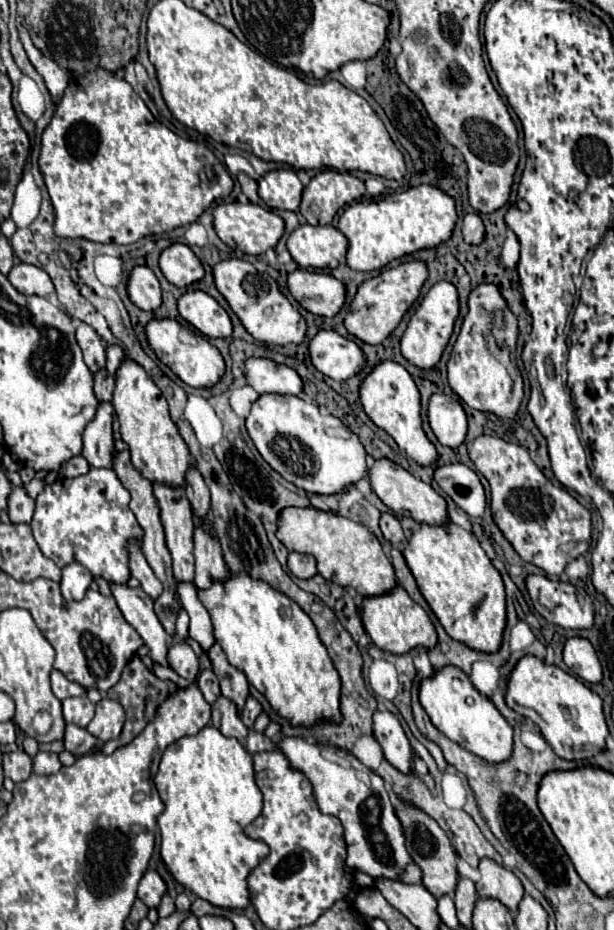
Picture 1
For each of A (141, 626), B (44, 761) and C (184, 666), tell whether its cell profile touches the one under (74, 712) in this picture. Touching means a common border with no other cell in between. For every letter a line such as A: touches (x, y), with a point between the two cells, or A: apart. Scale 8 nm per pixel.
A: apart
B: apart
C: apart

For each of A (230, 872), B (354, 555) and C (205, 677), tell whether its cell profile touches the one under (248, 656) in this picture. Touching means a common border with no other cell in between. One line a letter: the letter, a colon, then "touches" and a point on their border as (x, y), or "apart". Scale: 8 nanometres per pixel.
A: apart
B: apart
C: apart

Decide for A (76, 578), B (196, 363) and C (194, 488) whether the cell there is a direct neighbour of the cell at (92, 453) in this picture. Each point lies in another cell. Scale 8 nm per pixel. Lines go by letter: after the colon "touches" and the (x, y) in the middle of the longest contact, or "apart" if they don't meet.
A: apart
B: apart
C: apart

